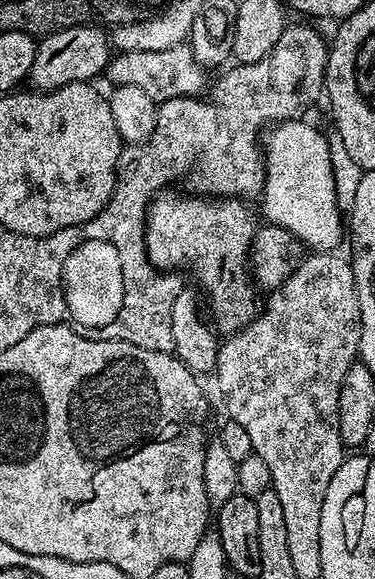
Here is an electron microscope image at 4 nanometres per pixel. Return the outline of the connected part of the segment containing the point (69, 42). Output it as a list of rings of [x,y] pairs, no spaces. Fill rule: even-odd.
[[[73,26],[67,30],[61,30],[55,34],[50,34],[38,42],[36,60],[32,60],[32,72],[28,82],[35,91],[49,92],[59,90],[73,82],[90,82],[97,74],[101,75],[110,64],[112,57],[112,47],[110,39],[99,27],[96,26]]]

